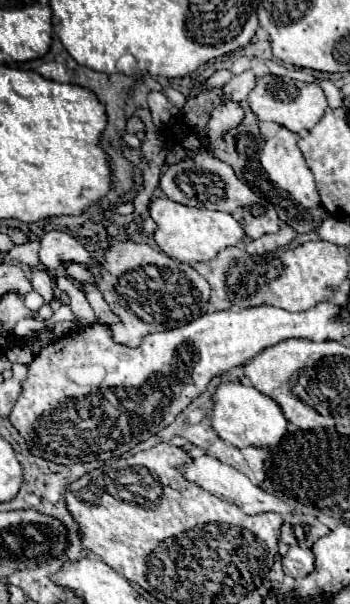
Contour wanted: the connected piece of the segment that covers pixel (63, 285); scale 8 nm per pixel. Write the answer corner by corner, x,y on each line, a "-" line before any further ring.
57,277
57,287
59,291
65,291
69,295
69,305
73,309
73,313
77,315
79,319
79,327
87,327
87,325
93,325
95,323
95,313
91,309
91,305
87,303
85,299
85,293
69,279
69,277

